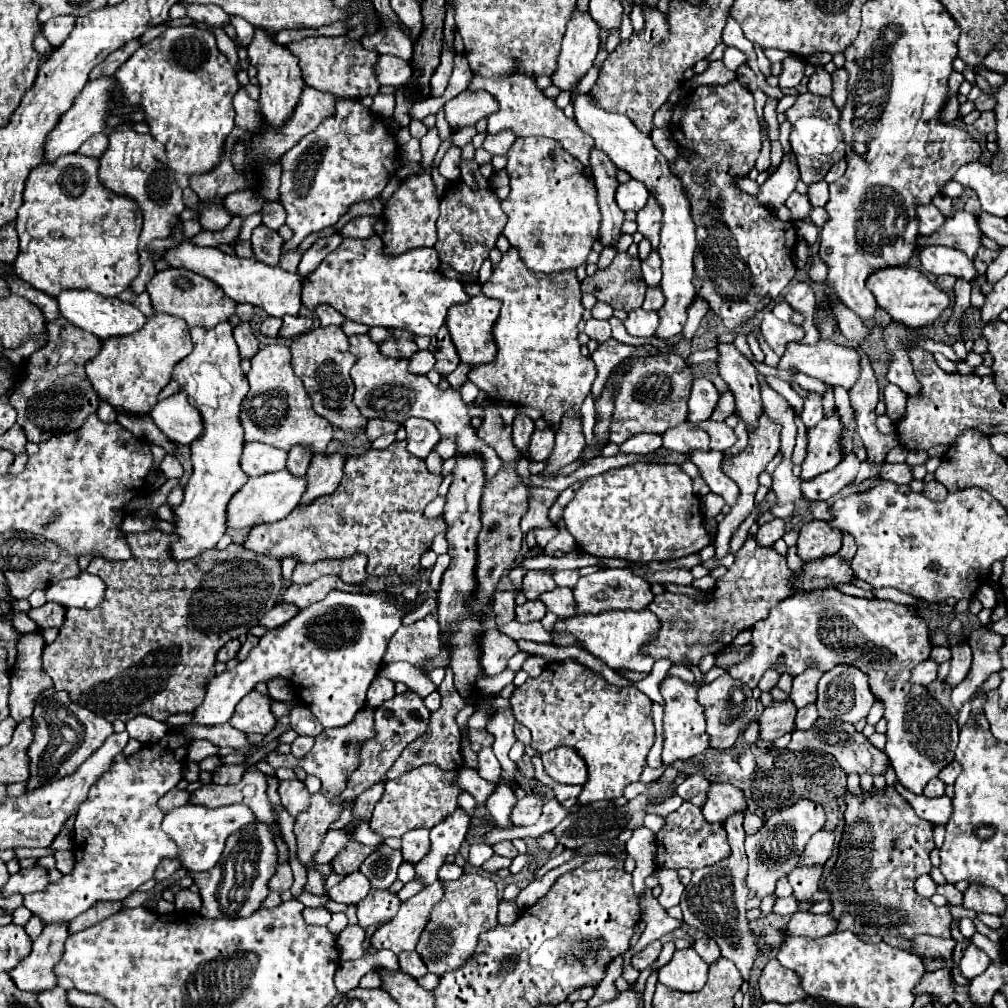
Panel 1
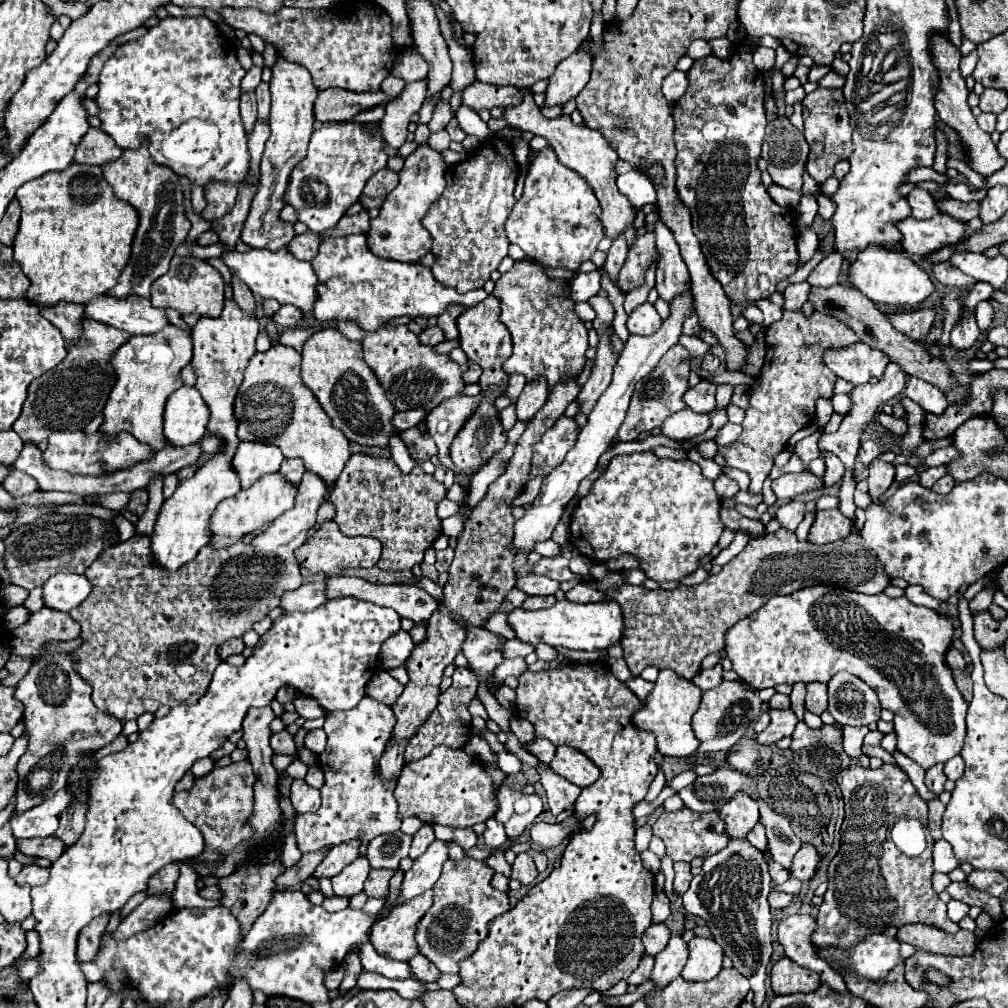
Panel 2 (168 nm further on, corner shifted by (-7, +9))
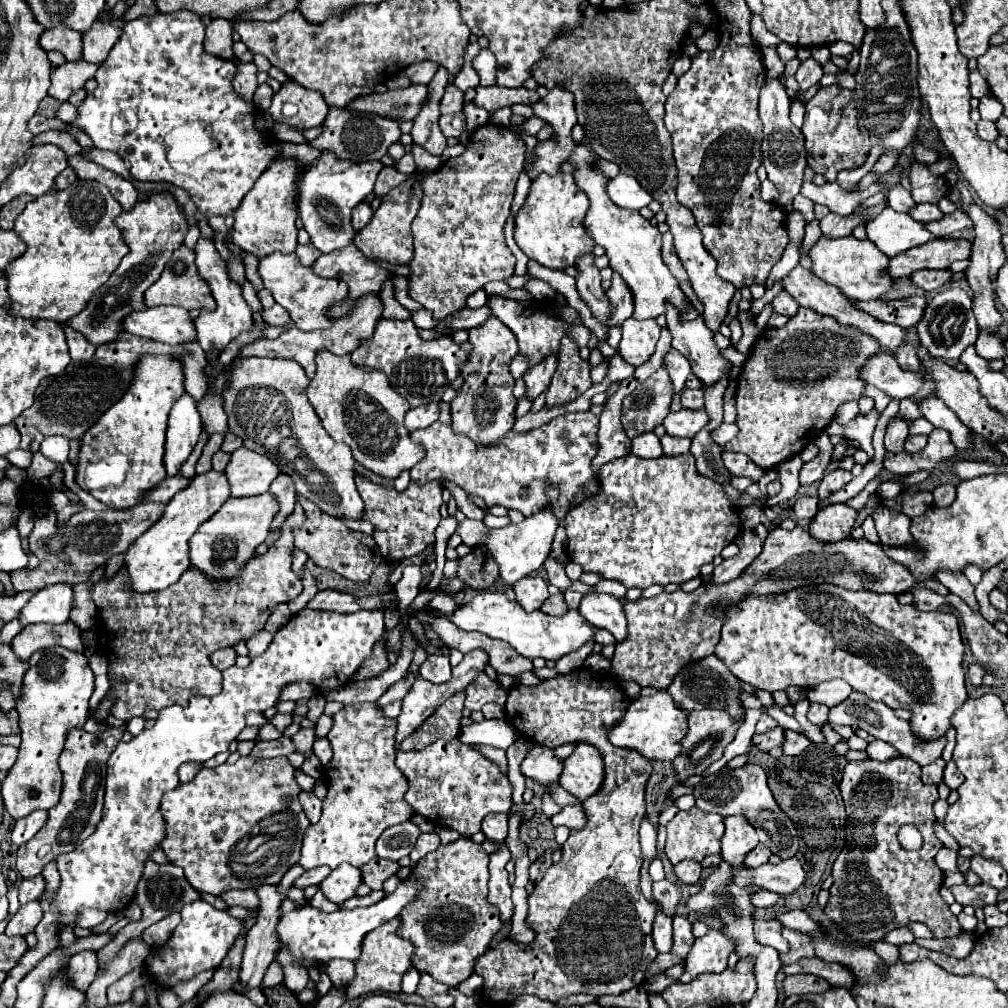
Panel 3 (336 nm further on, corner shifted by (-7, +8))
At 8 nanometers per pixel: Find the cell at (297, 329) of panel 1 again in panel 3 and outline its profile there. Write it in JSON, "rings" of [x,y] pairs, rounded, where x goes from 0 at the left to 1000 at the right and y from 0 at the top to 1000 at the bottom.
{"rings":[[[271,302],[269,306],[261,308],[259,313],[261,313],[261,319],[267,321],[267,323],[285,323],[289,319],[285,308],[281,304],[277,304],[277,302]]]}

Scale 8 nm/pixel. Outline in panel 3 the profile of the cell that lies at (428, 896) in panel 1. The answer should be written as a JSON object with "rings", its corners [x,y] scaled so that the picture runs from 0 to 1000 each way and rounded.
{"rings":[[[390,911],[368,923],[358,935],[358,948],[352,952],[352,970],[342,978],[344,992],[362,988],[366,984],[398,984],[398,970],[408,960],[410,937],[394,929],[396,913]]]}

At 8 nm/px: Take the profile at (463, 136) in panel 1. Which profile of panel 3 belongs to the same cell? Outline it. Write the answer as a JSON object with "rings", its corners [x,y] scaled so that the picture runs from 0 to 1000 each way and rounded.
{"rings":[[[469,101],[461,103],[459,113],[461,113],[461,117],[463,117],[463,129],[465,129],[465,131],[473,129],[475,125],[483,123],[483,119],[485,119],[485,111],[479,109],[479,107],[475,107],[475,105],[471,105]]]}

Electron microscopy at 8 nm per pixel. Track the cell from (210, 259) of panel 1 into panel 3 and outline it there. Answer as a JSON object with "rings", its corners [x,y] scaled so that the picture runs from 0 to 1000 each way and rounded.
{"rings":[[[271,250],[269,254],[263,254],[257,258],[257,274],[261,276],[263,286],[267,286],[271,290],[271,296],[275,302],[279,302],[291,321],[297,327],[314,327],[314,325],[326,325],[328,321],[328,313],[326,308],[340,300],[346,292],[346,286],[340,278],[334,276],[320,276],[314,274],[311,270],[311,266],[305,266],[297,260],[295,252],[279,252],[279,250]]]}

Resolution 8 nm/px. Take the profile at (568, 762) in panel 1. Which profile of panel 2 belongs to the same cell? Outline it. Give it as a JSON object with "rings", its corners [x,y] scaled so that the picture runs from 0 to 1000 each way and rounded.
{"rings":[[[555,739],[551,751],[545,759],[557,771],[561,771],[563,775],[566,775],[574,781],[582,781],[582,779],[590,777],[590,773],[594,771],[594,763],[590,761],[590,757],[582,749],[578,749],[576,745],[568,743],[564,739]]]}

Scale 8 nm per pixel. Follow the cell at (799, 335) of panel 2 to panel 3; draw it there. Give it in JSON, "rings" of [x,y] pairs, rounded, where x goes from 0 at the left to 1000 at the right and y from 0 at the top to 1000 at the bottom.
{"rings":[[[793,306],[793,310],[787,315],[783,315],[783,319],[775,325],[755,327],[755,333],[751,335],[731,375],[729,421],[733,423],[733,431],[719,442],[719,446],[741,450],[757,466],[769,464],[781,454],[791,452],[793,446],[805,440],[809,433],[813,433],[824,421],[830,405],[836,399],[854,395],[858,379],[852,375],[852,369],[858,365],[864,353],[876,349],[878,347],[866,333],[860,333],[858,329],[844,323],[834,323],[824,313],[814,313],[801,306]]]}

